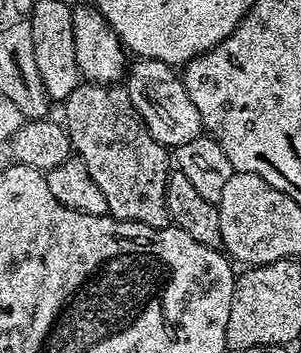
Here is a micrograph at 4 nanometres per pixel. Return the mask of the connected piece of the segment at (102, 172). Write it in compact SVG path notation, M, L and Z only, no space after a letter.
M79 83L72 95L66 97L64 108L64 128L70 136L70 148L76 154L77 160L82 162L88 175L92 175L92 183L96 183L96 187L104 191L104 203L108 203L109 216L118 221L144 223L144 227L171 228L172 222L166 206L166 181L172 172L172 157L167 146L152 139L136 107L132 107L132 99L125 88Z

